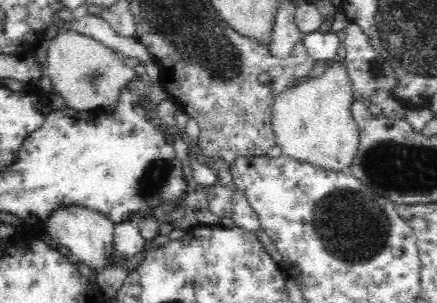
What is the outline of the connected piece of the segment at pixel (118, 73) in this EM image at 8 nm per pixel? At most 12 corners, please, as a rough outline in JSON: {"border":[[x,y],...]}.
{"border":[[64,28],[48,39],[51,93],[65,106],[115,105],[133,68],[98,40]]}

